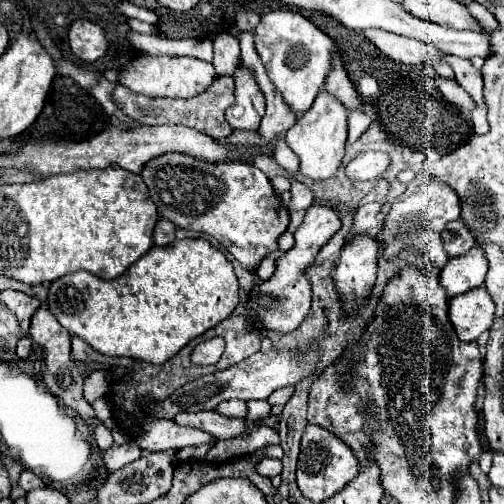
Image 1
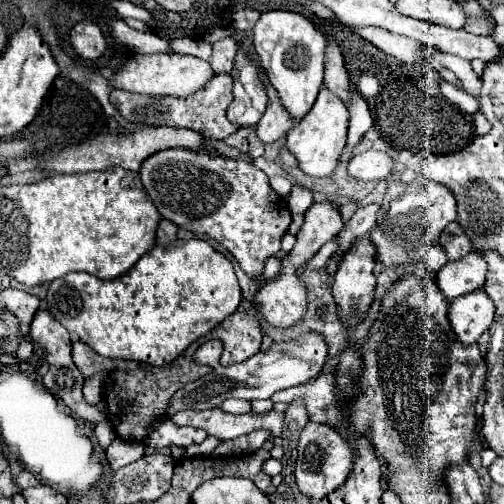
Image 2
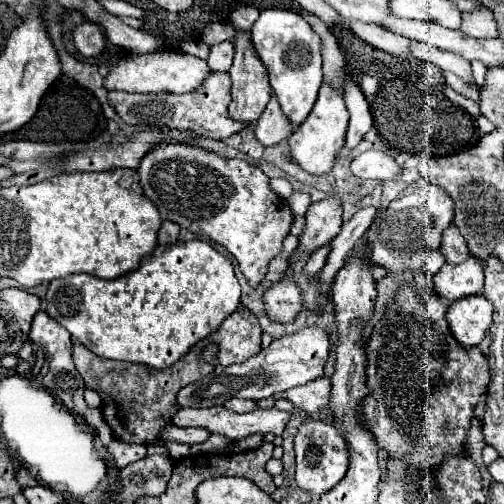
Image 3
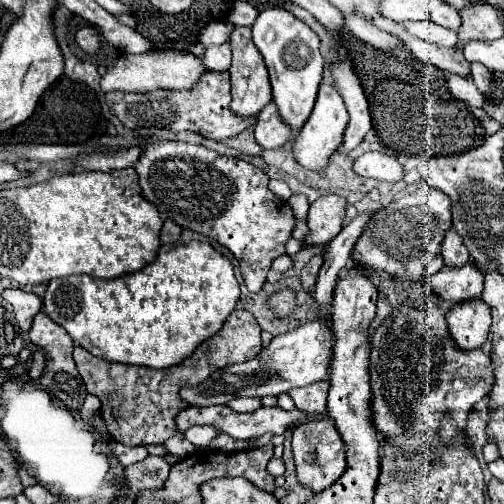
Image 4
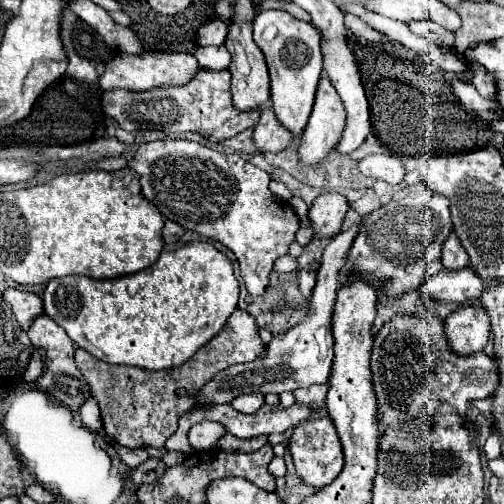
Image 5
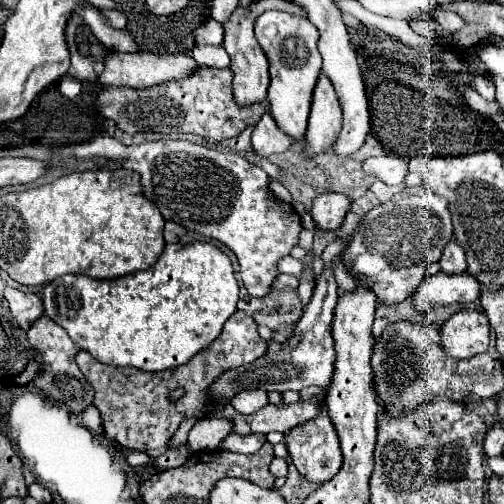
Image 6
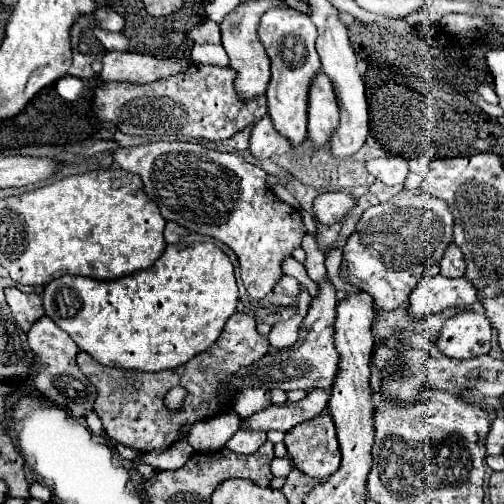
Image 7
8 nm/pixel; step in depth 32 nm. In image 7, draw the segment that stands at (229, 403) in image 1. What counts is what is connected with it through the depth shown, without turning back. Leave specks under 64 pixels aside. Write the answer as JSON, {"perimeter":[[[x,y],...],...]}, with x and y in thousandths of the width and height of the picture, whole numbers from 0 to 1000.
{"perimeter":[[[492,770],[492,774],[480,774],[464,786],[464,802],[460,810],[480,825],[480,829],[492,829],[524,810],[532,810],[540,802],[536,794],[536,774],[528,770]]]}

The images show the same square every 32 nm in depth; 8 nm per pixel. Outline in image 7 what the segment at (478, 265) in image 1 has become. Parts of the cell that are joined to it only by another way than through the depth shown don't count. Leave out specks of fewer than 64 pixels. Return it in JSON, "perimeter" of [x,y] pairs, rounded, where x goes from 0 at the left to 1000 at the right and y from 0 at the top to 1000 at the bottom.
{"perimeter":[[[881,548],[837,552],[810,587],[810,627],[829,647],[841,631],[873,623],[889,611],[929,611],[944,599],[944,571],[925,548],[889,556]]]}

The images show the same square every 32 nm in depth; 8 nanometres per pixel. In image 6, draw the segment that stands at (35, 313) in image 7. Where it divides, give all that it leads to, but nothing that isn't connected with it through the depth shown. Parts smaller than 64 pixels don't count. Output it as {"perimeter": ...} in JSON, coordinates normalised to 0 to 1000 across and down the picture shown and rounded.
{"perimeter":[[[12,571],[8,587],[12,587],[12,595],[20,603],[20,619],[36,643],[63,643],[67,635],[75,635],[87,623],[83,595],[63,579],[52,583],[32,571]]]}

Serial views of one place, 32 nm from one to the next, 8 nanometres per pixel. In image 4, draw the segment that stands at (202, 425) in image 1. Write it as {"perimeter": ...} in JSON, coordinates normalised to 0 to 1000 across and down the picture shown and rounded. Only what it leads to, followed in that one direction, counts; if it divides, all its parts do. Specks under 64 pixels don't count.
{"perimeter":[[[413,806],[413,810],[373,810],[373,813],[357,817],[349,837],[353,837],[353,853],[359,859],[369,857],[373,849],[381,849],[389,841],[429,841],[429,849],[437,849],[437,857],[444,857],[444,861],[456,861],[456,865],[476,869],[476,873],[496,873],[496,869],[512,869],[520,861],[563,861],[579,841],[591,841],[607,825],[611,821],[603,813],[591,813],[591,810],[560,813],[552,806],[544,806],[544,810],[520,806],[500,821],[476,821],[476,817],[464,817],[456,806]]]}

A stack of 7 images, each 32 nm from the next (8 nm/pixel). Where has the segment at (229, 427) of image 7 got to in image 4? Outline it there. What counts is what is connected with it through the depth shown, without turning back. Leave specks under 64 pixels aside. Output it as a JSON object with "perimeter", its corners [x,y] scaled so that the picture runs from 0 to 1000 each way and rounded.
{"perimeter":[[[401,841],[401,845],[381,845],[381,849],[369,857],[369,869],[373,869],[389,889],[405,889],[405,885],[413,885],[433,861],[437,861],[437,857],[433,857],[429,845]]]}

